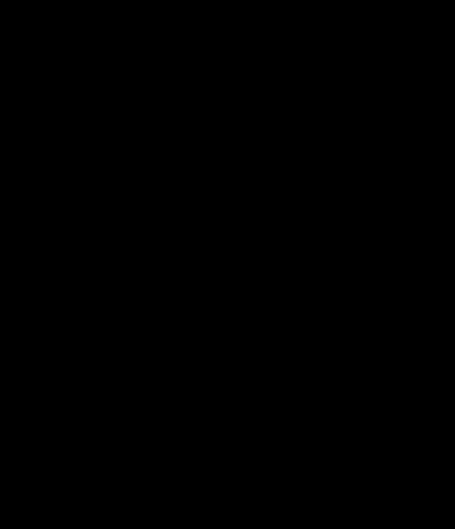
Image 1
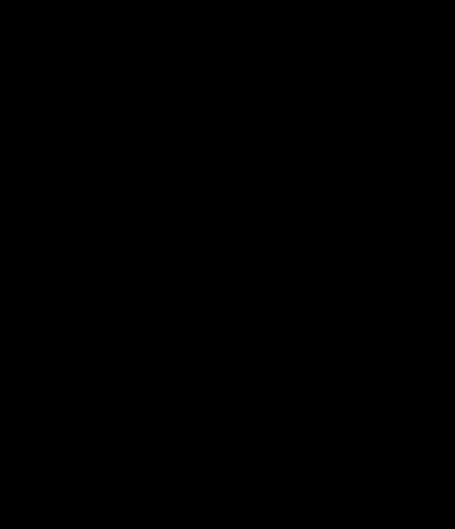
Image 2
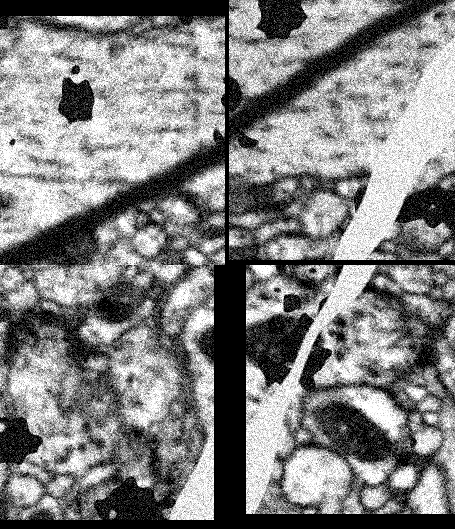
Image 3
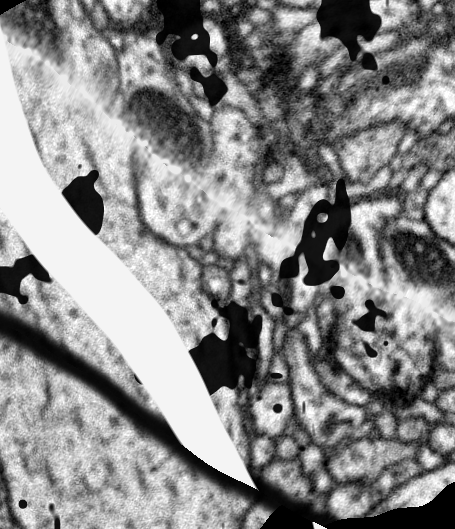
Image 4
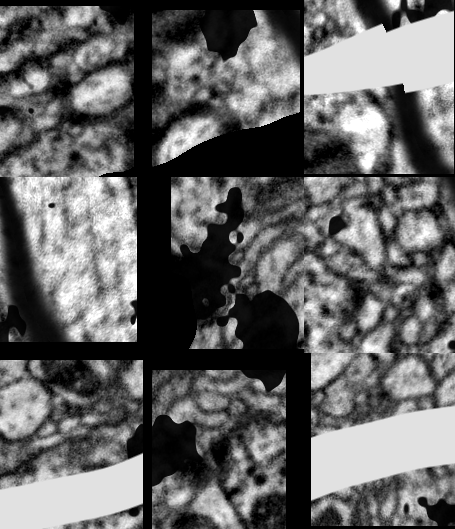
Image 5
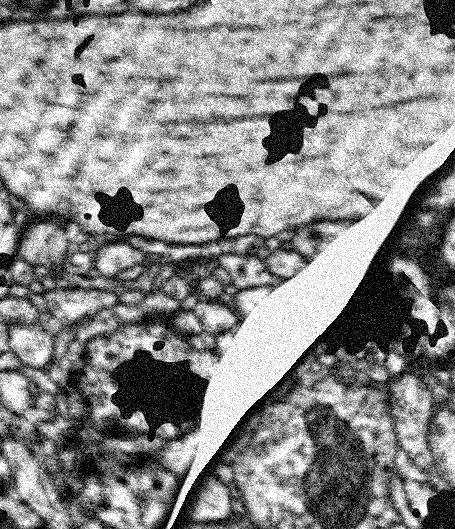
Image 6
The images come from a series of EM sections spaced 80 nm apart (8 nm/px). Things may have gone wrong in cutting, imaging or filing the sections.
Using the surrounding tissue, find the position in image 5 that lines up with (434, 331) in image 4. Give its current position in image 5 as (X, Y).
(221, 472)

